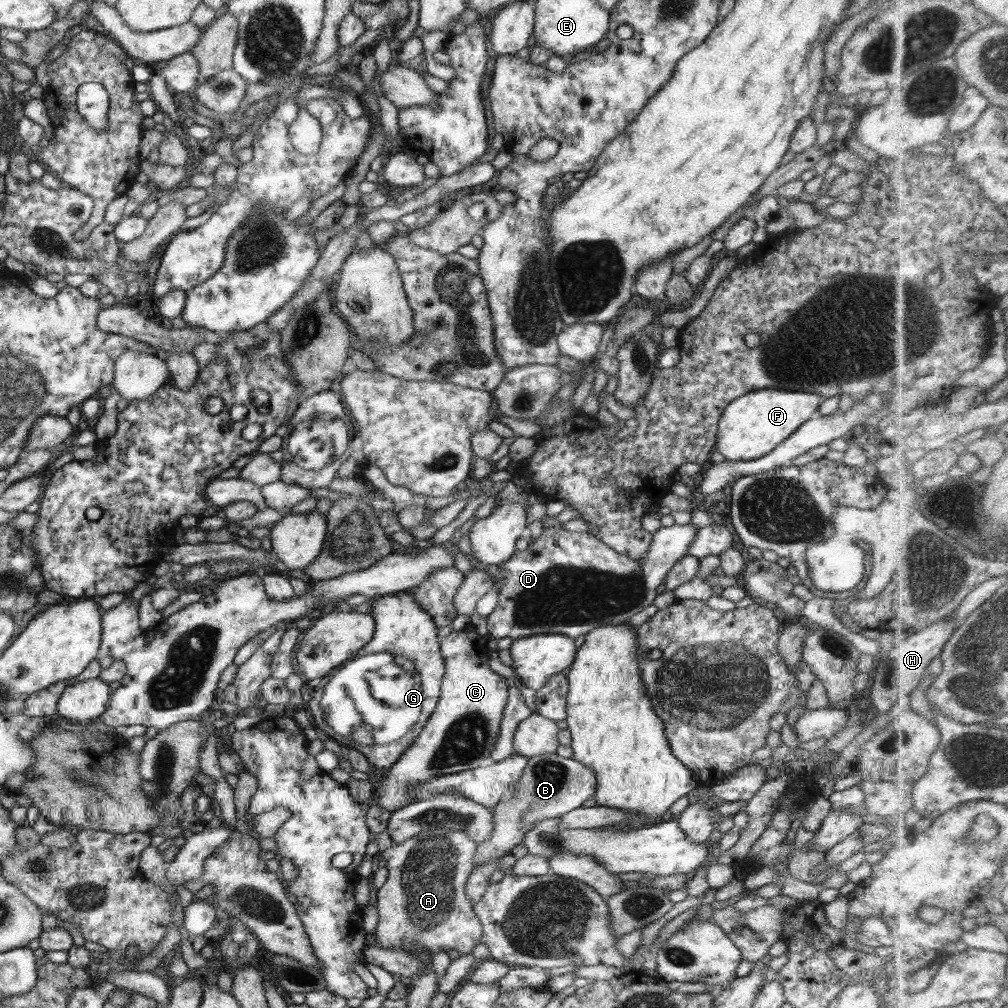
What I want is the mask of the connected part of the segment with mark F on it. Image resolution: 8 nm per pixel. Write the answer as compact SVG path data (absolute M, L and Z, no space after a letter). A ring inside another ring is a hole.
M770 389L754 390L735 398L721 414L716 450L732 462L752 462L763 458L788 440L801 424L815 416L824 399L818 394Z

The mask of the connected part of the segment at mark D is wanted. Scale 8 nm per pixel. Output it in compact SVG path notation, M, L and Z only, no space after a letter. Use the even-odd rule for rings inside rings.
M674 523L674 525L670 527L660 527L660 529L653 534L648 554L645 554L645 558L641 558L641 560L637 560L636 562L636 559L630 560L630 557L626 558L626 555L616 552L612 547L609 547L605 542L602 542L597 536L590 534L588 531L580 533L576 531L568 531L564 529L564 527L546 526L540 537L538 537L534 543L528 544L525 550L516 551L508 560L505 560L500 564L500 579L497 580L494 578L495 584L499 584L498 604L494 611L485 618L489 632L488 634L494 636L496 639L508 638L509 636L513 640L516 640L517 638L526 638L527 636L532 636L538 633L558 633L575 639L577 636L580 636L580 634L590 632L590 630L594 630L602 625L626 623L632 618L632 616L653 604L654 598L658 596L656 590L658 590L658 587L664 582L667 572L674 566L674 564L676 564L676 562L678 562L678 560L689 554L690 545L695 541L698 529L699 528L695 528L692 523L687 523L685 525Z

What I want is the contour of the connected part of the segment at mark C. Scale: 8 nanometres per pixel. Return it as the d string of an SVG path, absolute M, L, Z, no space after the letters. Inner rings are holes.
M467 625L441 637L440 652L445 662L437 707L415 741L390 767L378 788L379 805L391 812L414 801L414 787L428 779L491 764L490 753L500 734L501 720L508 698L507 679L483 662L484 642L474 626Z

